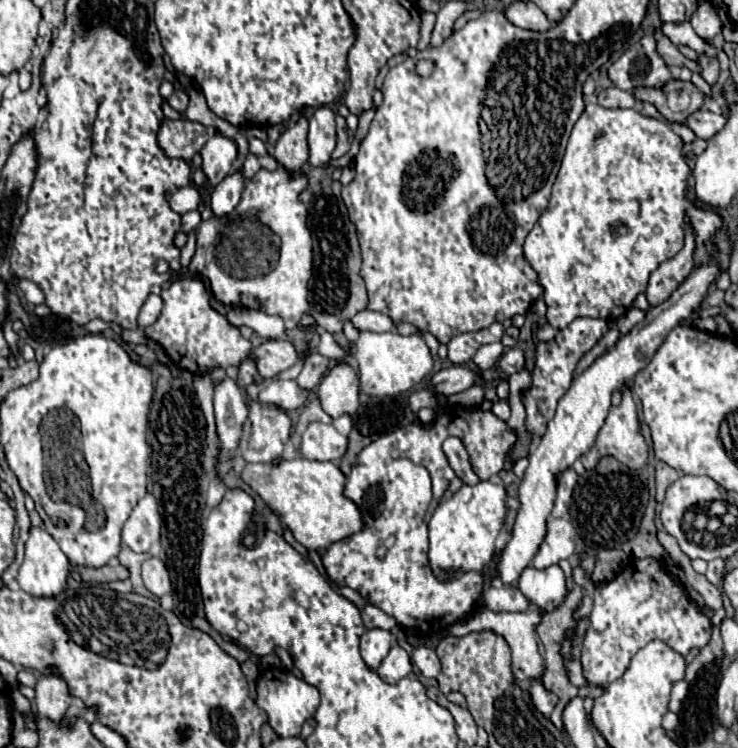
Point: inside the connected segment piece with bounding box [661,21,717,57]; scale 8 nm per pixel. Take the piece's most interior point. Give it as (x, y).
(680, 33)

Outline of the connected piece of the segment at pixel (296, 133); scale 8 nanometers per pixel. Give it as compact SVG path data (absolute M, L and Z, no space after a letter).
M301 117L293 127L285 129L279 137L273 157L289 171L301 171L301 167L307 163L307 119Z

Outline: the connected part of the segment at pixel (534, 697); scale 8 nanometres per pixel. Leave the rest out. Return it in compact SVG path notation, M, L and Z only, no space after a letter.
M535 677L531 679L531 687L529 687L529 697L533 707L543 713L545 717L551 715L551 711L555 709L555 705L559 703L559 697L553 691L547 691L543 685L543 677Z

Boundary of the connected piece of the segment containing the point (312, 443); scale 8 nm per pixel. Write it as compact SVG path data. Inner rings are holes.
M309 423L301 439L301 455L315 461L339 461L345 449L347 437L325 423Z

